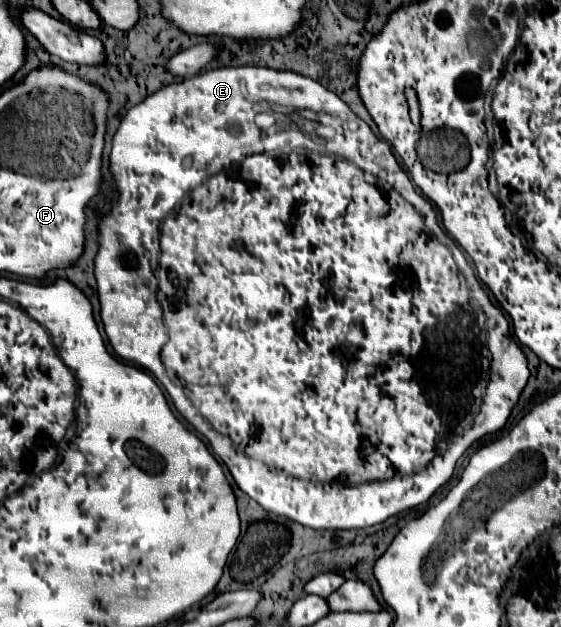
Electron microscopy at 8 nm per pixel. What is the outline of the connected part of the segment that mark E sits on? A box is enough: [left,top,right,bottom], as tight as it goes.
[95,66,529,530]

